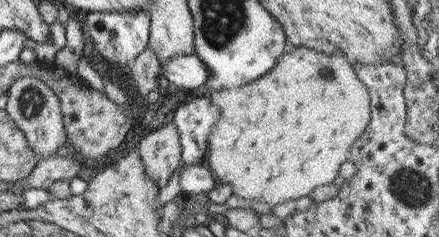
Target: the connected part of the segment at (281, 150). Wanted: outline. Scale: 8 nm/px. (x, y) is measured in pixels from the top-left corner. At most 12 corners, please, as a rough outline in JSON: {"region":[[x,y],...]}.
{"region":[[335,51],[212,92],[203,164],[269,207],[331,185],[367,127]]}

